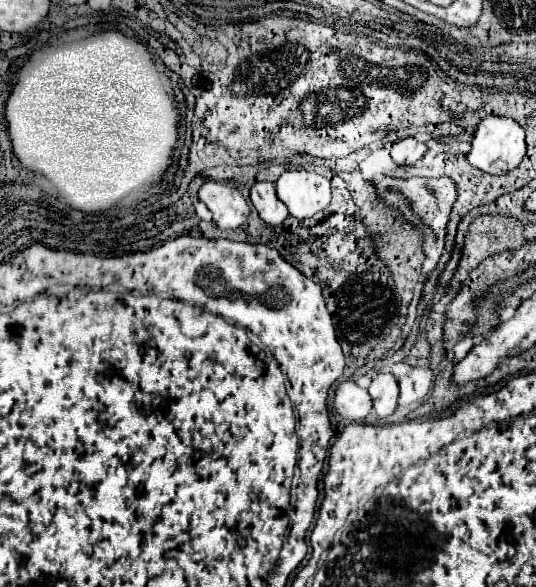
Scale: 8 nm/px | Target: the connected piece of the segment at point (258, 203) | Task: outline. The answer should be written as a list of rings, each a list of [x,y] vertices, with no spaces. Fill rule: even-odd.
[[[256,182],[250,188],[250,200],[266,224],[278,226],[288,216],[286,206],[282,206],[282,202],[278,202],[276,198],[276,190],[272,182]]]

